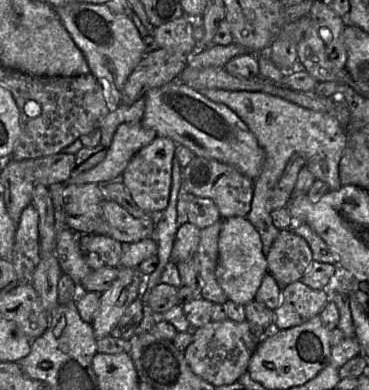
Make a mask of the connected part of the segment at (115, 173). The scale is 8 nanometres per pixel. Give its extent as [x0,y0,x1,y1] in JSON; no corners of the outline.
[67,122,157,185]

